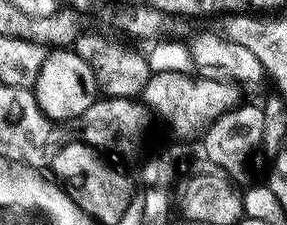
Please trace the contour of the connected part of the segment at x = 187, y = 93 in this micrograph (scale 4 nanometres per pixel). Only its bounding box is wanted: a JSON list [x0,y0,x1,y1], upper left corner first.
[142,71,241,141]

